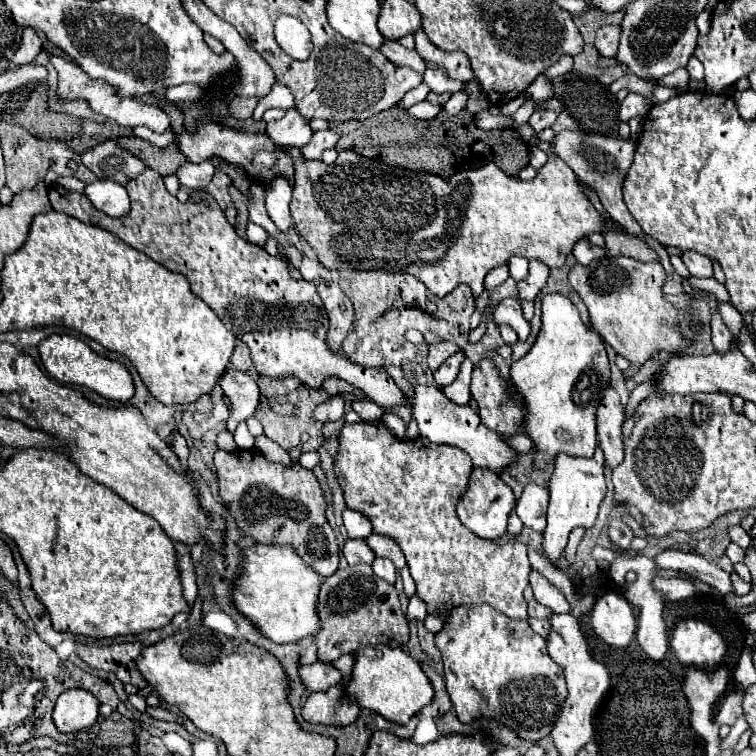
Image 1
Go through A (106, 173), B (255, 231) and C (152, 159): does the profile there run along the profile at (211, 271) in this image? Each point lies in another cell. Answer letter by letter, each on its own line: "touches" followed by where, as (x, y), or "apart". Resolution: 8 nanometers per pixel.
A: touches (135, 177)
B: touches (254, 244)
C: touches (156, 171)

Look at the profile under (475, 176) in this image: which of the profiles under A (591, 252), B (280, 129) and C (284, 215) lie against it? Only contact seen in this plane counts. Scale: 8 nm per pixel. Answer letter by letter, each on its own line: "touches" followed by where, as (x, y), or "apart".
A: touches (575, 243)
B: touches (291, 145)
C: touches (290, 204)

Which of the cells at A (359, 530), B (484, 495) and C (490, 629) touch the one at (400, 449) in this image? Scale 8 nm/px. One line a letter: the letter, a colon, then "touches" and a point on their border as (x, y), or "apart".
A: touches (365, 514)
B: touches (460, 519)
C: touches (490, 605)

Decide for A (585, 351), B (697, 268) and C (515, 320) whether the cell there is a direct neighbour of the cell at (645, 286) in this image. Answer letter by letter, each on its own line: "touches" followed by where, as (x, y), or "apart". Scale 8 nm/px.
A: touches (598, 333)
B: apart
C: apart

